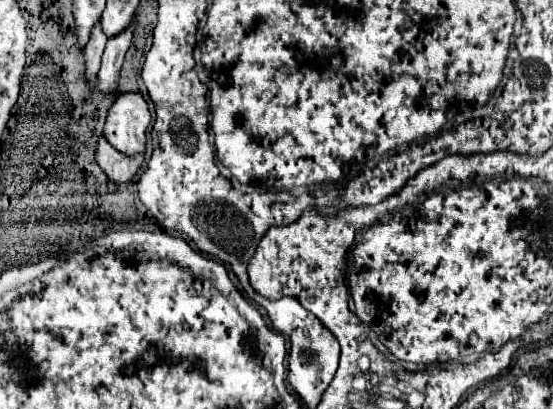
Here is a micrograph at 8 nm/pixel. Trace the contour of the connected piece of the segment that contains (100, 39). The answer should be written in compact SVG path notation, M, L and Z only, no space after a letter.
M100 21L92 27L90 33L90 41L86 45L86 77L90 79L90 83L96 83L96 71L100 69L100 57L106 45L106 37L104 31L100 29Z

